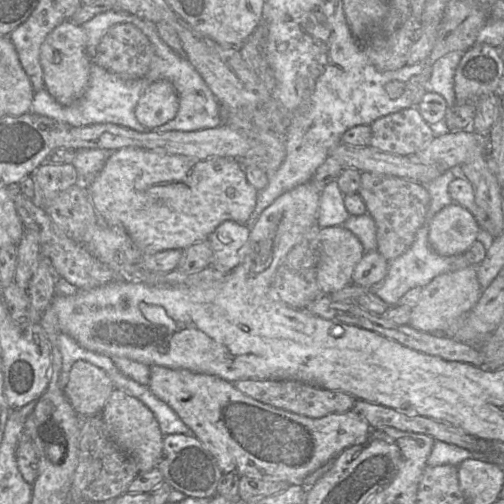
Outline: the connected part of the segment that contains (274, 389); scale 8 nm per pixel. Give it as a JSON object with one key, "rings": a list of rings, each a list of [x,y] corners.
{"rings":[[[246,379],[239,380],[233,384],[239,391],[257,401],[310,418],[320,418],[332,413],[344,413],[350,411],[353,409],[356,400],[356,398],[348,393],[327,390],[296,380]]]}

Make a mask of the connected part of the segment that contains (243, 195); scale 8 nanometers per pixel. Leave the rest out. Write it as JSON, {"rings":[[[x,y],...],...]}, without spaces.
{"rings":[[[124,148],[112,152],[102,170],[88,184],[87,190],[102,222],[110,227],[123,228],[146,255],[171,249],[185,250],[208,239],[226,220],[247,224],[259,193],[247,181],[244,167],[235,158],[219,156],[199,159],[141,148]]]}

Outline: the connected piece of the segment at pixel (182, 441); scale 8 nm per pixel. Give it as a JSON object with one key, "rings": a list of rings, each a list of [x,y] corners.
{"rings":[[[170,434],[163,437],[163,448],[157,465],[164,482],[187,497],[212,498],[223,474],[213,456],[194,435]]]}

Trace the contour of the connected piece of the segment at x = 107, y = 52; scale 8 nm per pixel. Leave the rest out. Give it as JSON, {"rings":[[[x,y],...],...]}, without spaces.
{"rings":[[[131,23],[111,26],[99,43],[93,63],[126,79],[147,74],[153,59],[148,37]]]}

